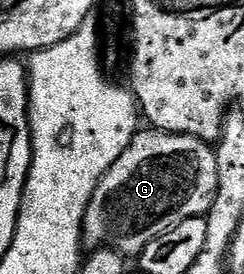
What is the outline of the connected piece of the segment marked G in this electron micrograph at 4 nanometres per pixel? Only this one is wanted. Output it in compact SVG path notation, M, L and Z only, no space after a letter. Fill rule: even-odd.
M139 130L135 132L124 154L116 158L108 174L100 178L88 202L86 217L82 223L83 245L90 250L112 248L127 258L141 257L148 242L160 238L160 234L172 230L188 218L205 216L212 202L216 202L217 189L216 151L209 143L191 136L177 136L171 132Z

